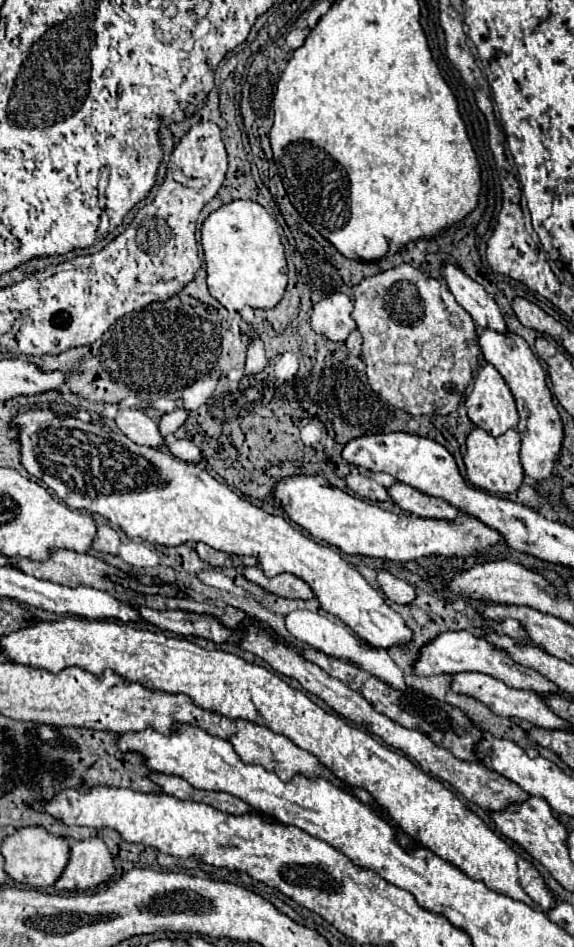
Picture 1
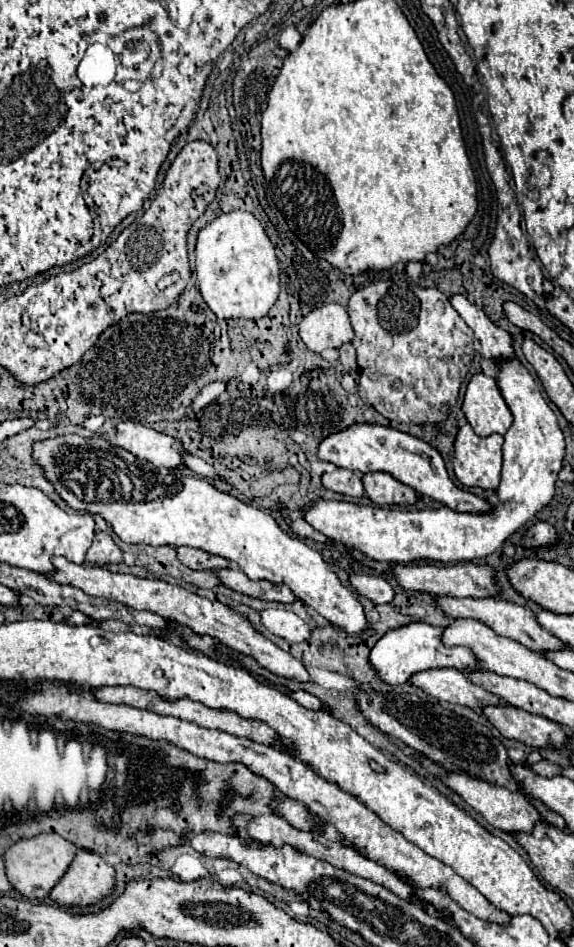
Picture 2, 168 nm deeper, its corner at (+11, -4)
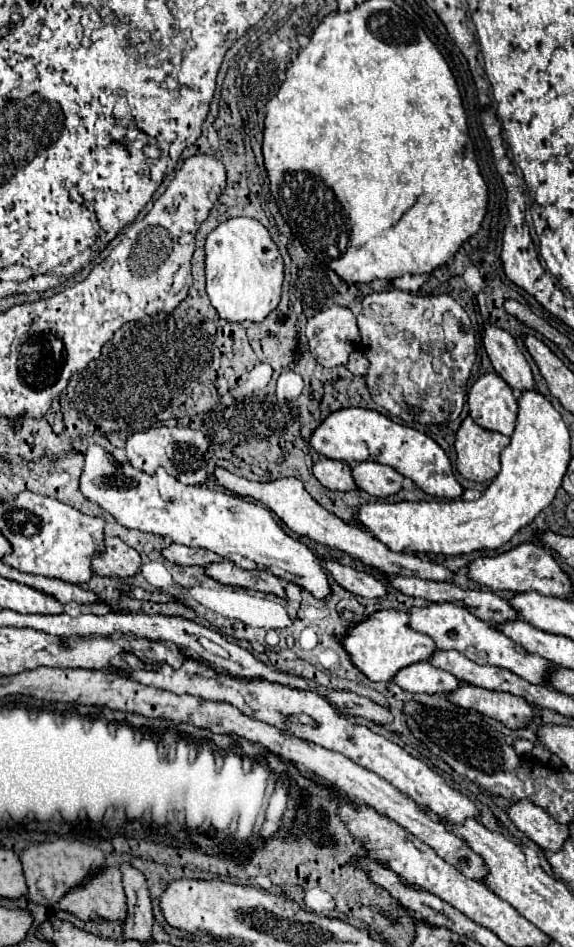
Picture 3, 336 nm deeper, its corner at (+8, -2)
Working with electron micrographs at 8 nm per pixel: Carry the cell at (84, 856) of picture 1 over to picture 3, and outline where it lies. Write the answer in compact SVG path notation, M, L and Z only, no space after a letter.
M104 867L98 875L66 893L60 901L60 909L76 915L82 921L124 921L126 897L118 867Z

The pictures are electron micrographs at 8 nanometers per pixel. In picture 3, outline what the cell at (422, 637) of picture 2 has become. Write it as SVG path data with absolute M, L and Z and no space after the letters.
M376 611L370 619L356 623L342 635L342 647L350 655L352 663L370 679L370 681L390 681L402 667L426 661L436 651L434 641L428 635L416 633L408 627L408 613L404 611Z

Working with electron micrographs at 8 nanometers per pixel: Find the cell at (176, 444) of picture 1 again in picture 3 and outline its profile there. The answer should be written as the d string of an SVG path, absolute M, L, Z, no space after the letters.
M216 469L214 471L218 483L232 491L238 497L250 497L254 501L260 501L264 507L268 507L272 513L276 513L276 517L296 535L300 537L308 537L320 545L332 547L332 549L340 549L356 559L360 559L362 563L382 571L382 573L390 573L390 575L406 575L406 577L420 577L420 579L434 579L434 581L452 581L452 571L446 569L444 565L432 563L428 559L420 559L416 555L404 555L398 551L390 551L382 541L374 539L374 535L370 535L368 531L350 525L346 521L342 521L340 517L336 517L334 513L326 511L318 501L314 501L310 497L310 493L304 489L302 481L296 477L282 477L270 483L256 483L256 481L248 481L244 477L238 477L226 469Z

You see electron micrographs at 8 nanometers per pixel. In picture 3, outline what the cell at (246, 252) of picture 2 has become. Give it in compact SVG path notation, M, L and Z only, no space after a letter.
M250 217L220 223L206 239L206 291L218 315L226 321L264 321L280 303L284 265L268 229Z

